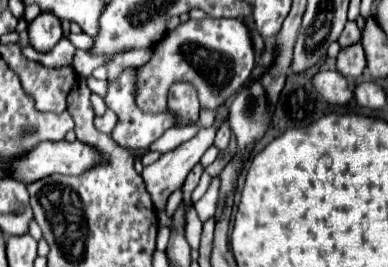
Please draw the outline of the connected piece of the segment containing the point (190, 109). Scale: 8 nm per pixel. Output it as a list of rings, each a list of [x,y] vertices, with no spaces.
[[[176,82],[168,90],[168,108],[172,106],[172,112],[178,112],[180,120],[176,126],[192,126],[198,122],[198,94],[196,88],[190,82]]]

